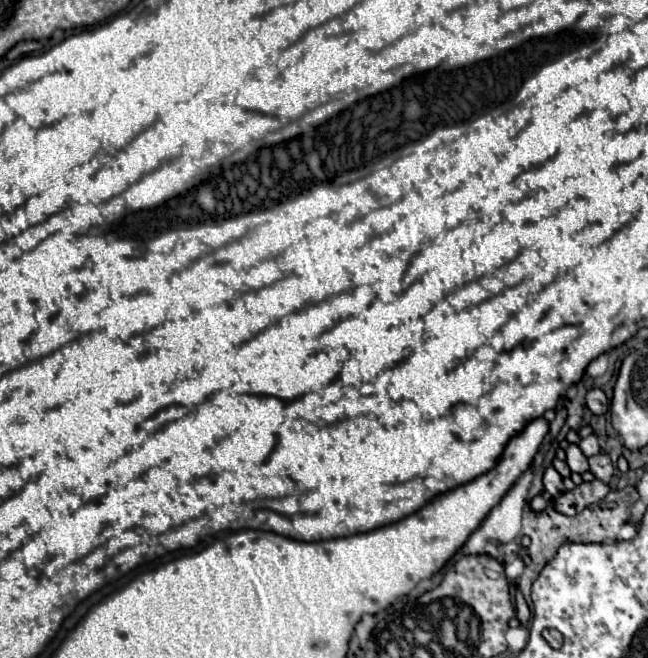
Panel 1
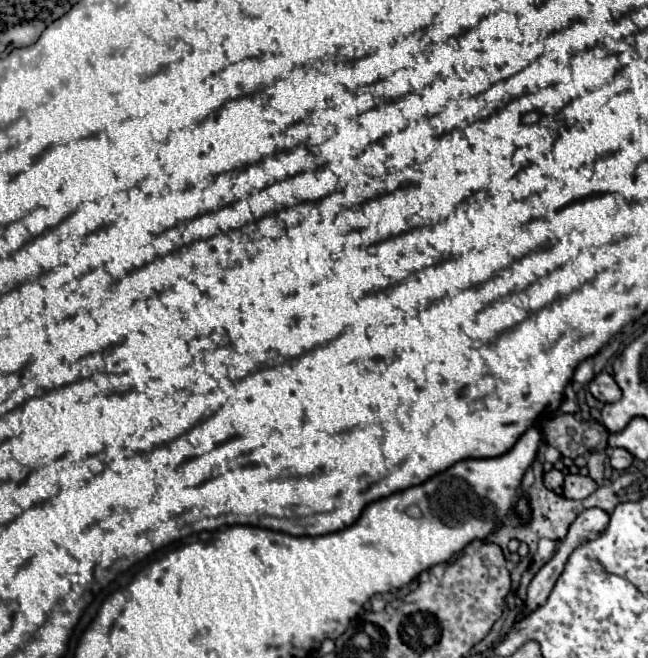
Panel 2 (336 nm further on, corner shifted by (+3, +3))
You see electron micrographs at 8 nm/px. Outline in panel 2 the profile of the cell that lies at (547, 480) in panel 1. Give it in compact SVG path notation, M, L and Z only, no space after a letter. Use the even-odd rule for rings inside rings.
M552 468L544 474L544 485L548 486L548 489L554 490L554 488L560 488L564 484L564 479L565 476L560 470Z

